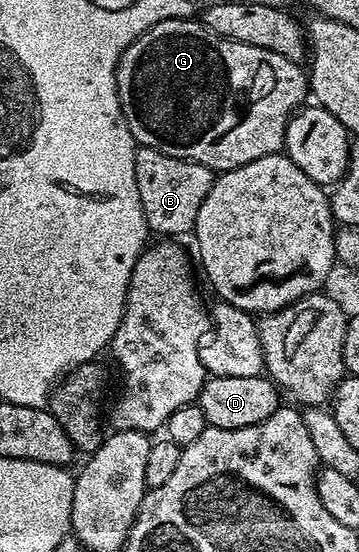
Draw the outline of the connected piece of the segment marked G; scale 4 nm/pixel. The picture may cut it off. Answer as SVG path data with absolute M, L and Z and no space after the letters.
M167 19L166 21L155 23L155 27L144 30L140 37L133 38L131 44L125 46L123 55L117 64L117 94L119 95L121 110L125 116L125 122L131 131L134 142L138 146L146 145L151 147L163 155L194 161L214 171L243 167L243 163L251 163L255 159L263 159L263 155L282 152L285 148L285 132L287 131L289 118L306 104L310 93L306 70L298 62L287 59L270 49L251 47L247 43L239 43L226 37L220 37L218 33L212 33L204 23L197 19L188 21Z

